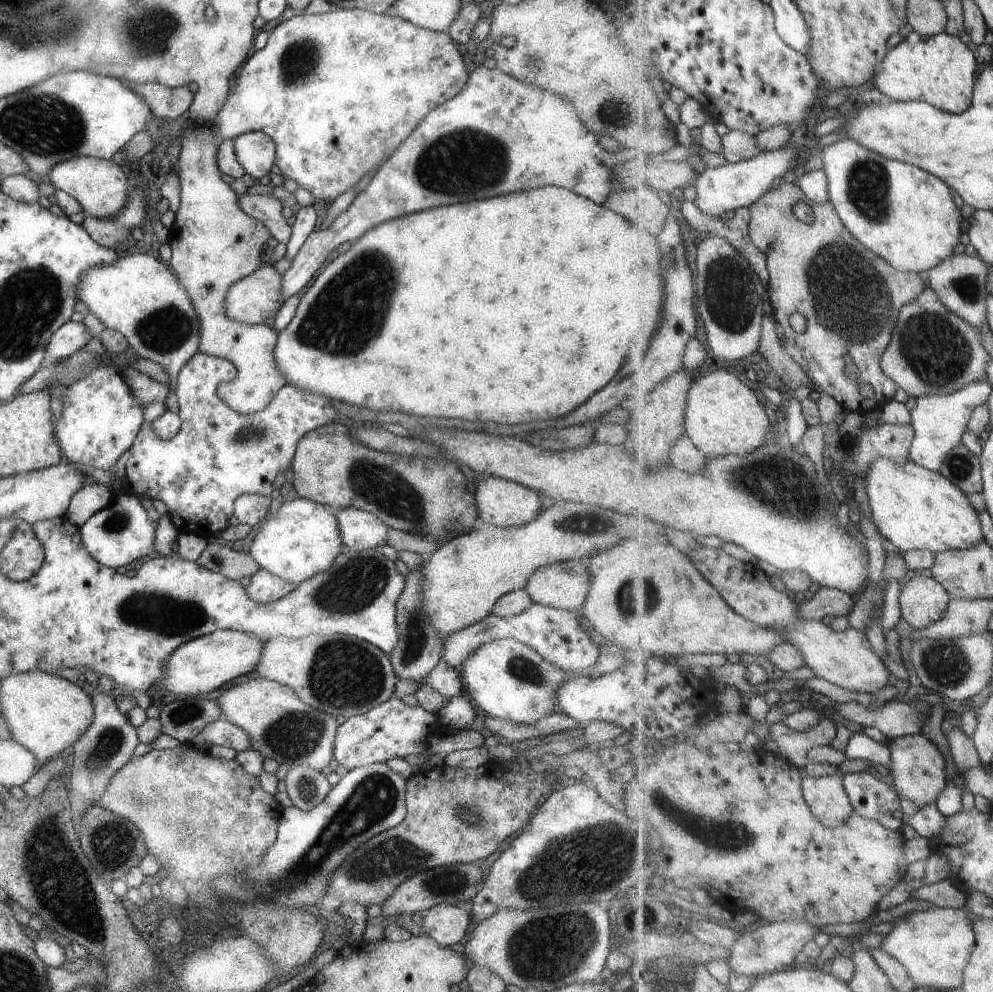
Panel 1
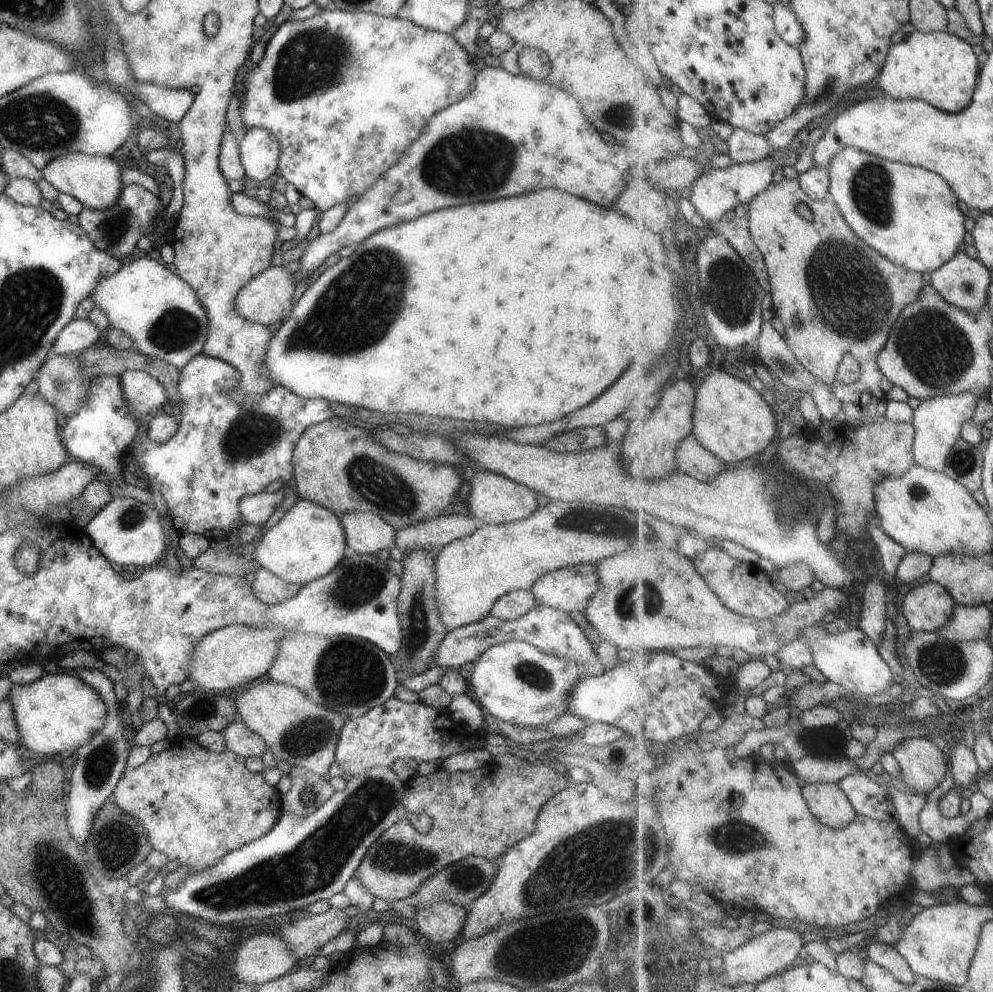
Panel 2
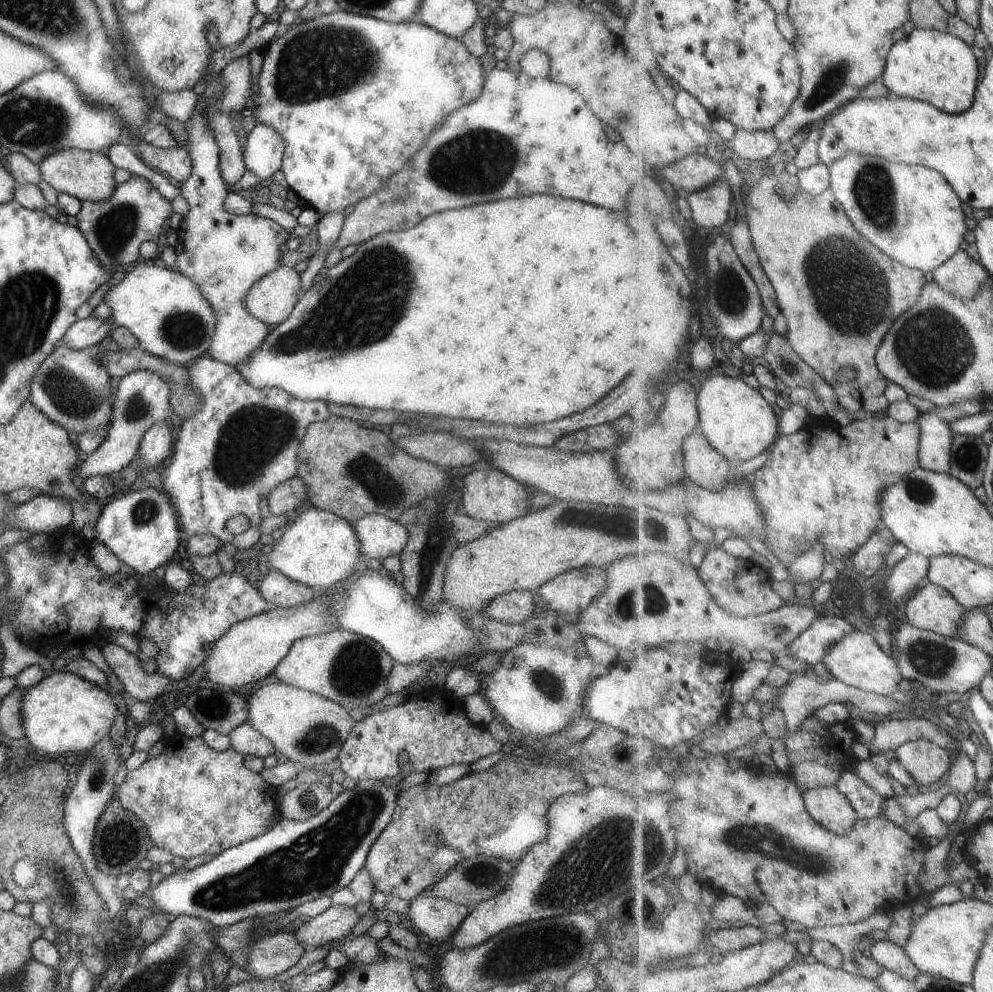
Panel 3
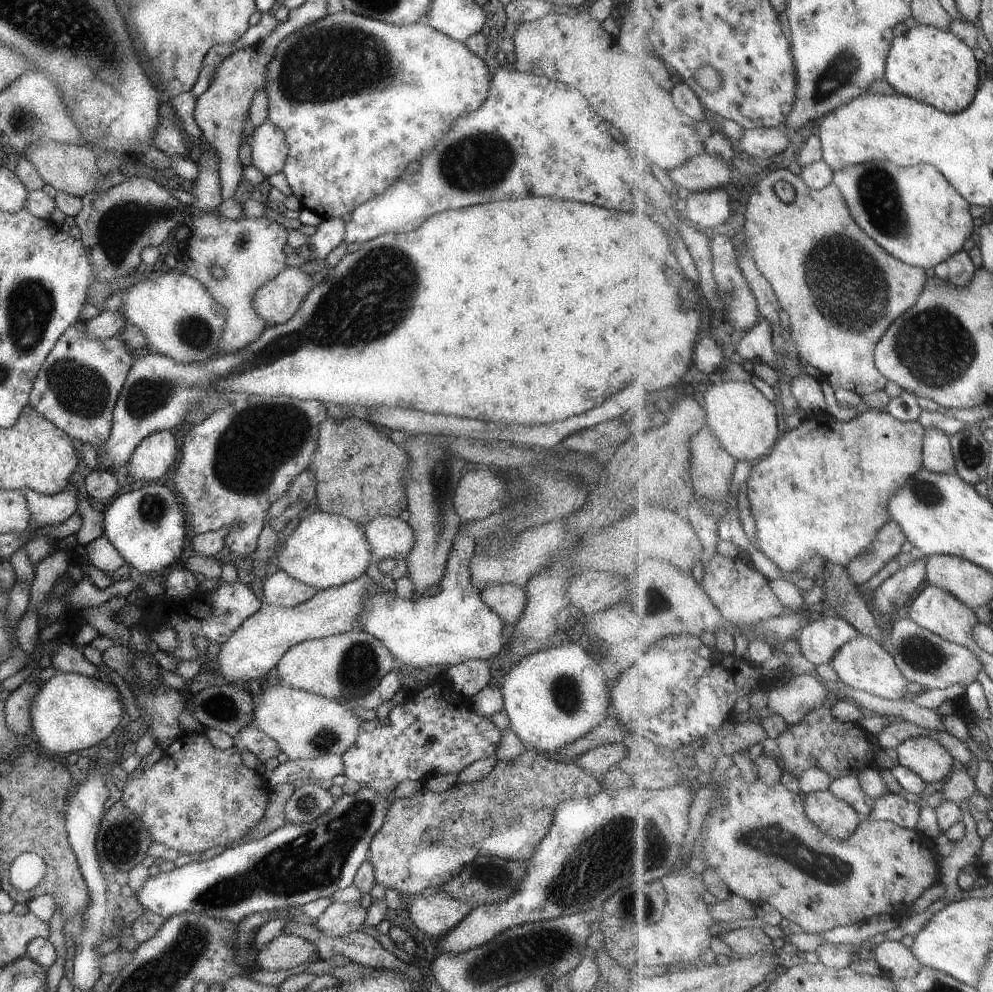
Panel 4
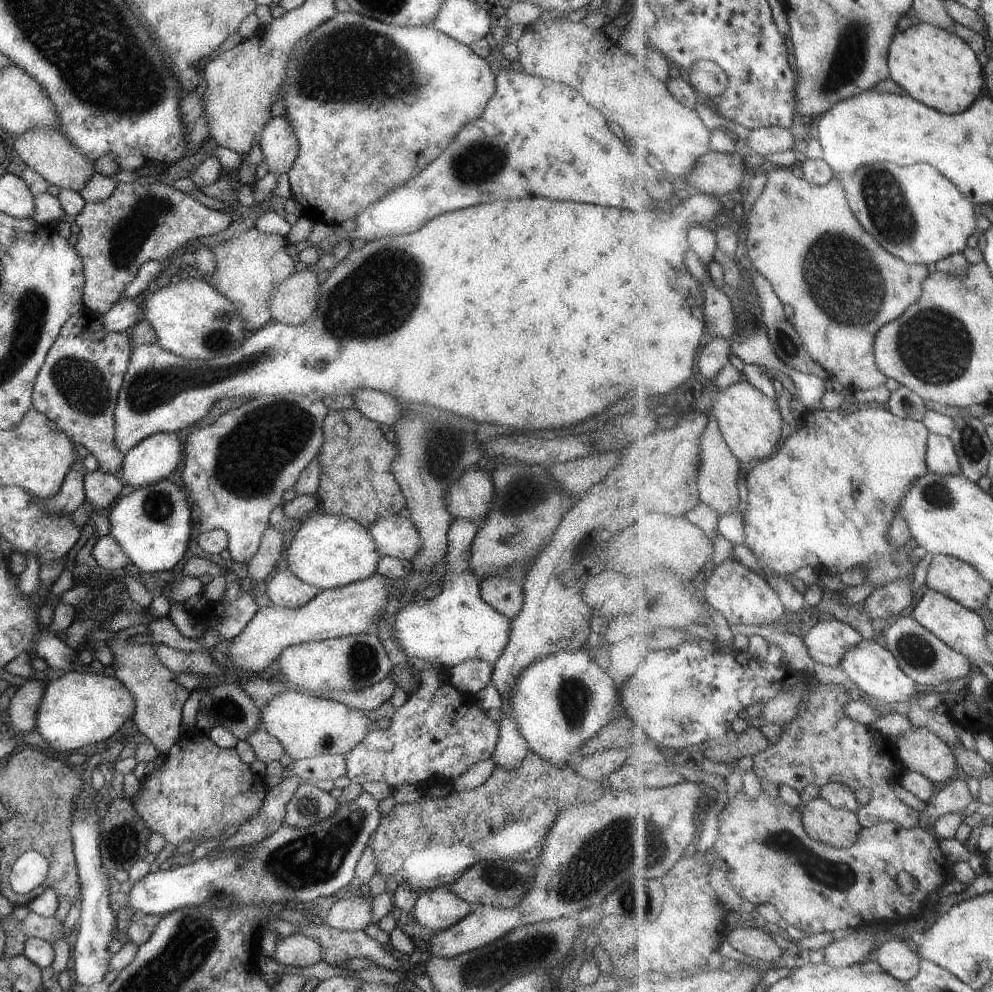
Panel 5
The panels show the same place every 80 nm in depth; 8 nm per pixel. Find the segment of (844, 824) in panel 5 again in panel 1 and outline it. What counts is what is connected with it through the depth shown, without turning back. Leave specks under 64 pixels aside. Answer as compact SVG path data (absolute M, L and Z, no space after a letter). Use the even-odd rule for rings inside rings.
M848 759L839 766L839 772L835 776L803 777L804 800L821 824L828 828L837 828L848 822L854 808L844 788L845 775L866 772L872 766L872 763L867 760Z

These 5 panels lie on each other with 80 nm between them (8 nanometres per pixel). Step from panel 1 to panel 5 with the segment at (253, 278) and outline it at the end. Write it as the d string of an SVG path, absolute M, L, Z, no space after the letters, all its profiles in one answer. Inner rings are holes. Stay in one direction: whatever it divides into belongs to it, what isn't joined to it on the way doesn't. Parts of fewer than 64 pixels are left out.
M299 266L294 270L293 274L290 274L284 281L276 283L272 287L266 304L268 306L268 312L270 314L270 322L277 322L289 325L301 325L312 316L312 313L317 308L317 293L320 292L321 282L317 280L316 273L312 273L310 268Z

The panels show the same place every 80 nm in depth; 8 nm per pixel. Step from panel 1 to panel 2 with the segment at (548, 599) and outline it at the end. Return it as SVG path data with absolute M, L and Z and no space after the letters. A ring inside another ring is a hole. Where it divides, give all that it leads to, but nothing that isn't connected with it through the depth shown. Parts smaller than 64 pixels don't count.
M580 563L543 574L533 582L529 592L536 605L562 612L582 612L597 590L595 564Z

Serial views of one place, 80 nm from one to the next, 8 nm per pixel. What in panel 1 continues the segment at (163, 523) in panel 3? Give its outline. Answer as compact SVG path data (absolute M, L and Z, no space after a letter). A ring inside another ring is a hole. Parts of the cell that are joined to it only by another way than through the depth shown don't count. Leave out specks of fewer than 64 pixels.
M114 494L112 501L102 510L95 512L86 522L77 527L79 542L83 550L102 566L116 569L125 566L153 550L155 524L147 517L145 508L136 496Z

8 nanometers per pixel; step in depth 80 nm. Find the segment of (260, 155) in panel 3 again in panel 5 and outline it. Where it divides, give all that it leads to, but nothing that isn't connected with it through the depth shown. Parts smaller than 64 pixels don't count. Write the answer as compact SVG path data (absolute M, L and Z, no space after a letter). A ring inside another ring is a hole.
M271 117L264 124L258 143L269 173L287 172L297 156L298 142L285 117Z

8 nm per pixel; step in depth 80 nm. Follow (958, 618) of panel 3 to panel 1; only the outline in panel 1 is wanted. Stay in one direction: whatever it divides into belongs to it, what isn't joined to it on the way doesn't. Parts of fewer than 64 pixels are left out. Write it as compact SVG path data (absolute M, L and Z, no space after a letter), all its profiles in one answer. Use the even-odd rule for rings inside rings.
M916 573L899 589L901 617L915 628L926 628L941 620L949 602L948 591L928 573Z

